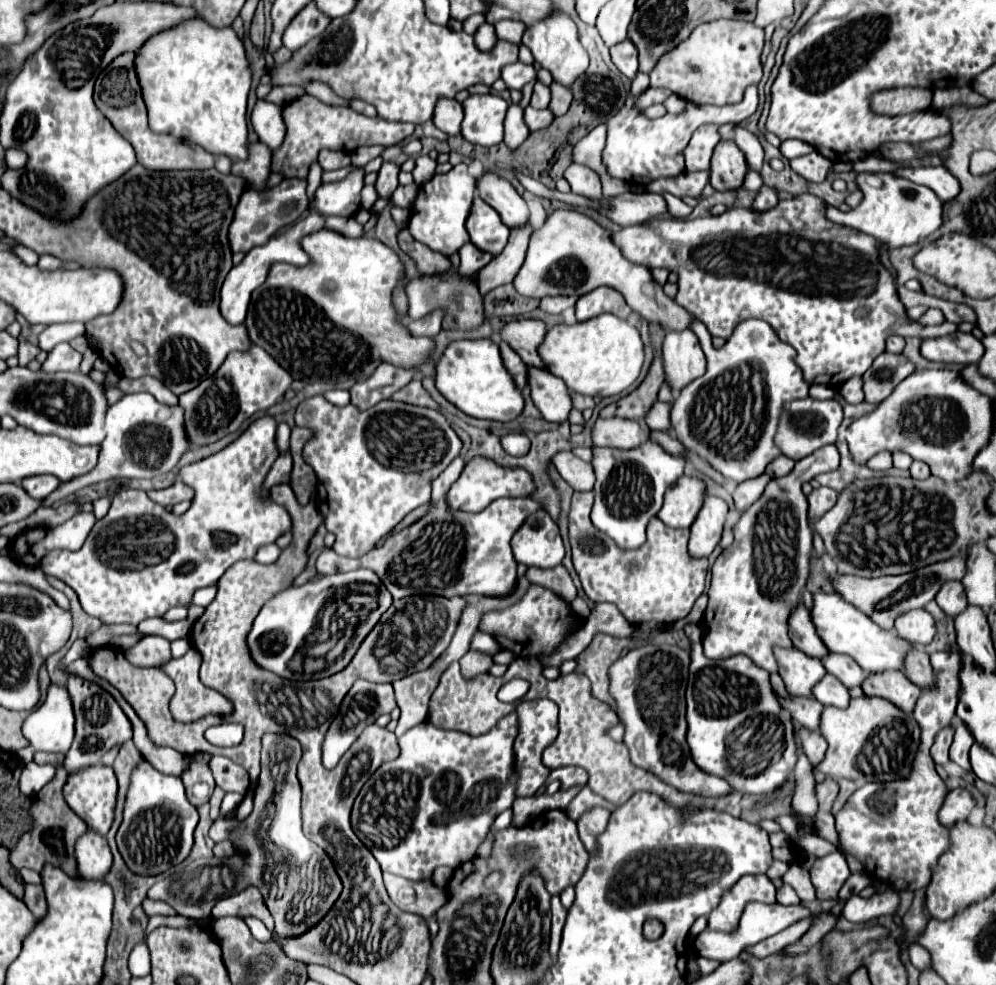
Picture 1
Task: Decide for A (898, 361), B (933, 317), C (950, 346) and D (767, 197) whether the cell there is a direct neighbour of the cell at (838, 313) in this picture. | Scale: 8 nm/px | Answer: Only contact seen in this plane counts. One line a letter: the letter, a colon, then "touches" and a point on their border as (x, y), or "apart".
A: touches (872, 364)
B: touches (930, 325)
C: touches (939, 336)
D: touches (764, 210)

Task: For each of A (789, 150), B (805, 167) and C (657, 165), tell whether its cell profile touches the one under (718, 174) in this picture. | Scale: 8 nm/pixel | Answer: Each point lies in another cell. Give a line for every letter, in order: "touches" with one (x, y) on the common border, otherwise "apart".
A: apart
B: apart
C: apart

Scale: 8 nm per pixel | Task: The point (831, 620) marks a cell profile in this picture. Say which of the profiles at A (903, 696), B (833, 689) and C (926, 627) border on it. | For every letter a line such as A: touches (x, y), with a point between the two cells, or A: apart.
A: touches (887, 671)
B: apart
C: touches (905, 637)

